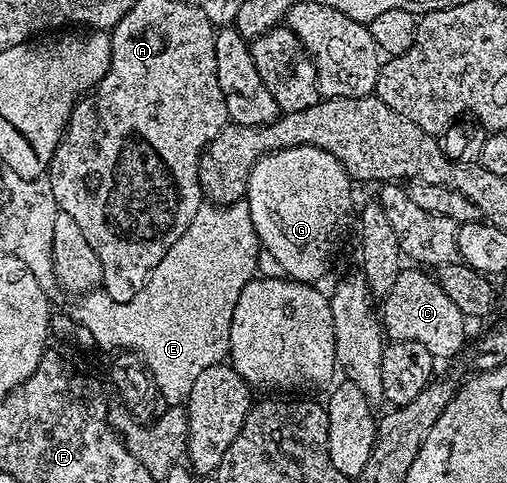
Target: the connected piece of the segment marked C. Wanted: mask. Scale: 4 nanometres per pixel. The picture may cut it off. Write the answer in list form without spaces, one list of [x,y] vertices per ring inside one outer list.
[[[416,265],[405,266],[398,273],[398,281],[394,281],[394,289],[383,296],[382,303],[382,327],[389,340],[418,341],[418,345],[430,349],[436,361],[452,359],[463,349],[466,317],[462,309],[450,301],[435,274]]]

